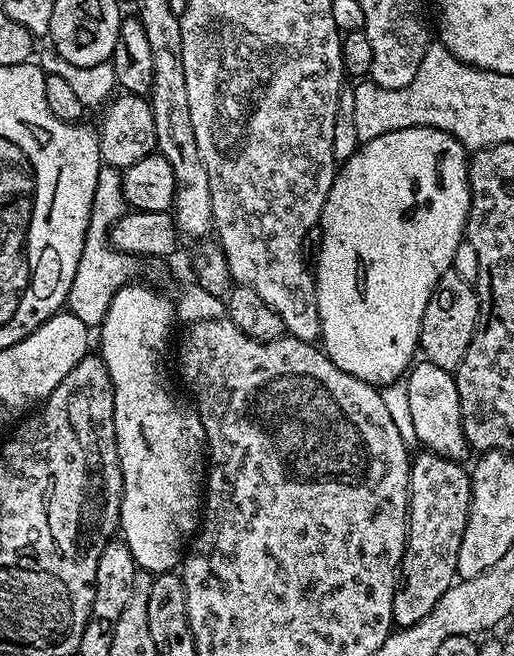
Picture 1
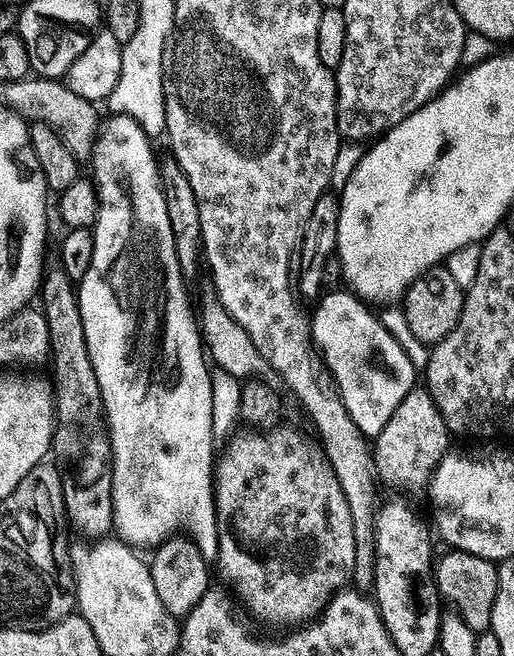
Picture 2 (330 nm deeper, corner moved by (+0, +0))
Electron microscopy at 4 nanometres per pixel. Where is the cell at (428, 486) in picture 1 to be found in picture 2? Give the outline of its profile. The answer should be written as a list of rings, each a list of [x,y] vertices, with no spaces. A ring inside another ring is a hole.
[[[416,386],[406,394],[385,428],[374,438],[375,475],[390,487],[401,488],[404,492],[427,489],[433,481],[433,473],[449,451],[448,440],[448,427],[432,396],[423,387]]]

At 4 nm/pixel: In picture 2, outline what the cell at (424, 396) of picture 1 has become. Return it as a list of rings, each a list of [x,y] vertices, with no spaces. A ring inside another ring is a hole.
[[[342,290],[328,293],[313,311],[312,315],[316,317],[316,334],[328,350],[330,364],[334,366],[338,391],[347,412],[365,437],[375,438],[385,428],[394,410],[401,405],[402,399],[415,387],[414,380],[418,376],[418,370],[398,345],[397,340],[386,330],[379,317],[374,312],[370,313],[367,309],[369,307],[355,293]]]

